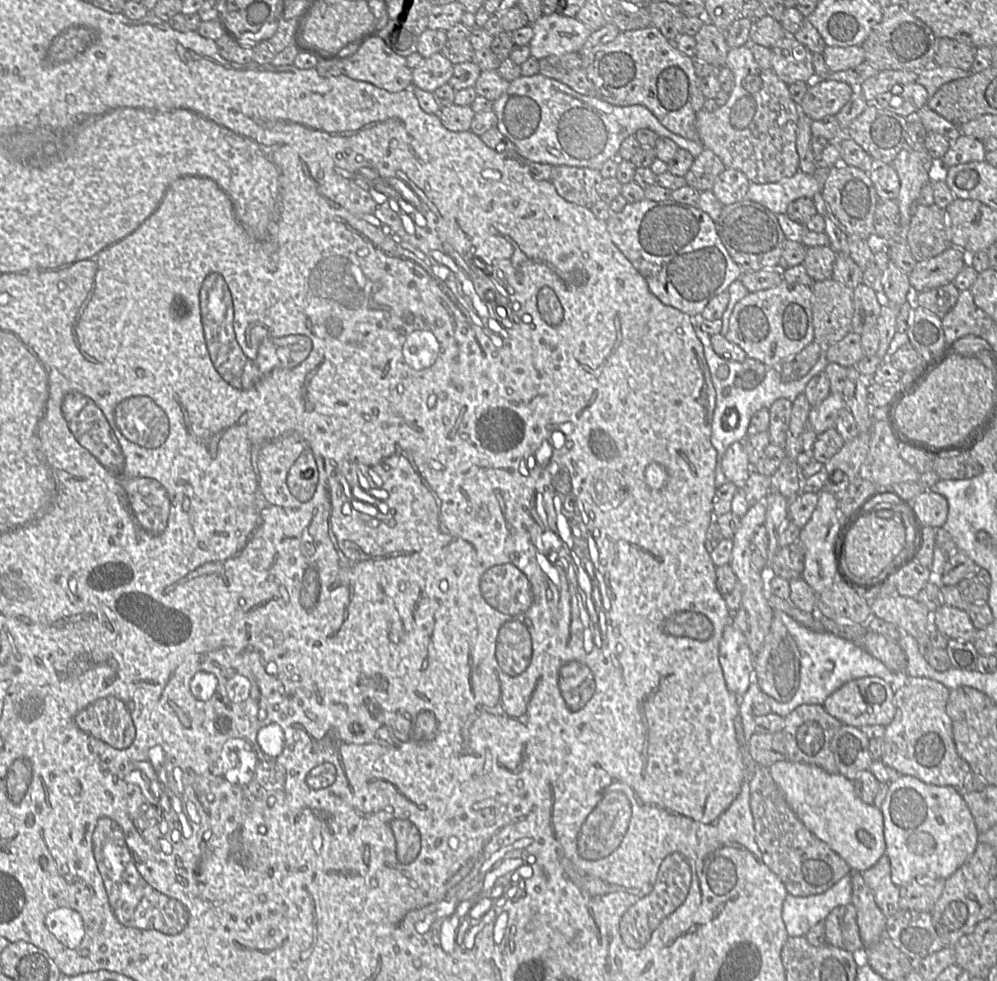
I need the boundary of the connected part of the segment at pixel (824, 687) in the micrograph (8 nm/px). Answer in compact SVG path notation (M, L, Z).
M773 610L773 612L774 616L778 617L785 625L799 649L801 656L799 686L789 702L780 703L771 696L765 694L754 678L751 680L747 691L739 700L739 713L747 741L750 736L755 733L755 717L752 713L752 706L754 703L766 702L770 706L772 713L785 717L802 704L823 705L824 701L831 693L850 680L869 676L880 677L888 684L895 686L899 682L899 676L905 675L890 671L881 661L867 653L858 644L854 644L826 630L814 631L809 629L795 621L783 611Z

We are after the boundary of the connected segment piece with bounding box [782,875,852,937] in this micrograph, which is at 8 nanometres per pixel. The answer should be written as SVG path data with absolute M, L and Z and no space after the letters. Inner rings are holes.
M851 877L841 878L826 892L810 896L787 894L782 906L782 919L789 936L805 936L812 926L828 916L837 906L851 903Z

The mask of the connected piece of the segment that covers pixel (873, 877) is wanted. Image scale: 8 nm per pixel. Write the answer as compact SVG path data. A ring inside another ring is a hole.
M884 853L876 864L861 873L864 881L872 890L881 912L887 918L898 913L901 910L899 907L900 890L892 882L888 856Z

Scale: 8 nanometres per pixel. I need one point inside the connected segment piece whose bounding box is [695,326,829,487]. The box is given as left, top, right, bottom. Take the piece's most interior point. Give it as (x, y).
(735, 406)

